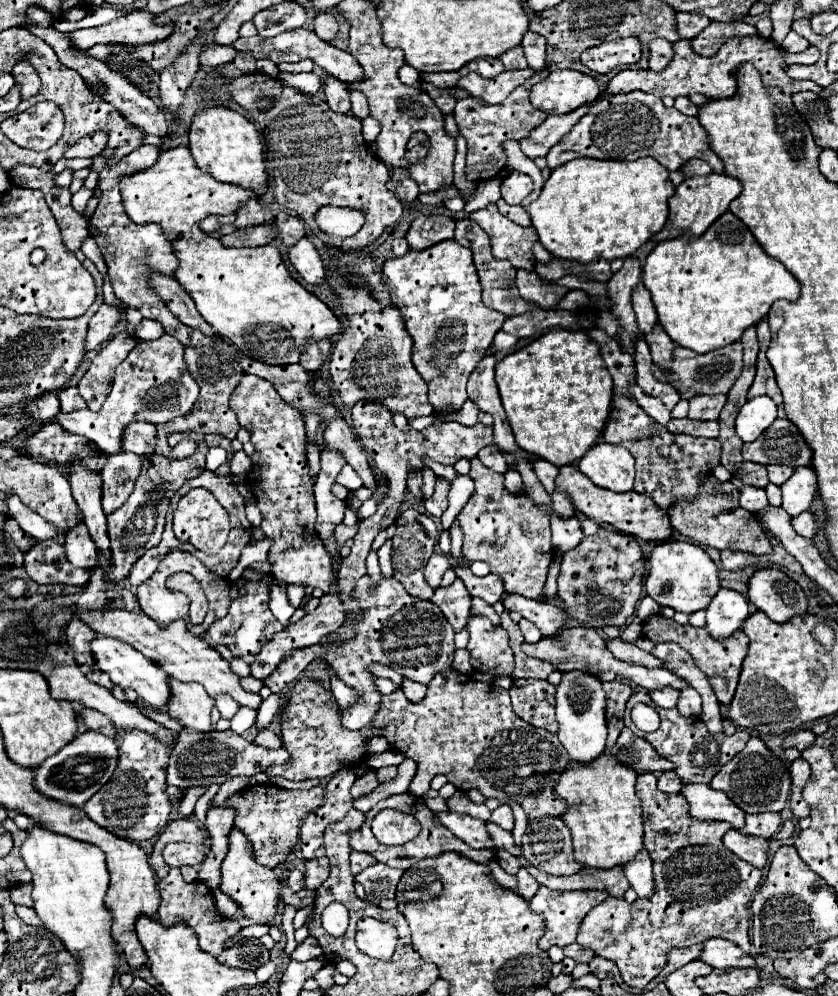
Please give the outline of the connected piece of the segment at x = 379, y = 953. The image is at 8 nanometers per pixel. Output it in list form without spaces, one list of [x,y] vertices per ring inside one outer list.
[[[364,918],[358,922],[356,944],[364,954],[380,960],[390,960],[396,942],[398,942],[398,932],[392,924],[374,918]]]

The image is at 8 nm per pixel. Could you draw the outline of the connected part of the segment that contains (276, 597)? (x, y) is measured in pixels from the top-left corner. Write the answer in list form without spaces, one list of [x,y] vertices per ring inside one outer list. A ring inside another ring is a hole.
[[[272,580],[272,588],[270,588],[270,610],[272,614],[284,624],[288,626],[288,620],[290,616],[294,614],[294,606],[288,602],[288,596],[286,596],[286,584],[280,584],[278,580]]]

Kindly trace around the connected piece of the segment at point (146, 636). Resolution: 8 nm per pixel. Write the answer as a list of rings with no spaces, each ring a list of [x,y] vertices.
[[[76,610],[76,616],[88,624],[92,630],[102,632],[106,636],[116,636],[128,644],[132,644],[138,652],[142,652],[148,660],[154,660],[154,664],[160,664],[168,672],[168,676],[180,680],[180,682],[198,682],[206,688],[206,692],[216,698],[218,694],[230,694],[240,706],[248,708],[258,708],[260,706],[260,696],[250,694],[242,690],[238,676],[230,670],[228,662],[212,648],[208,646],[202,638],[194,636],[186,628],[186,620],[176,620],[168,628],[160,628],[150,616],[142,612],[128,612],[128,610]]]

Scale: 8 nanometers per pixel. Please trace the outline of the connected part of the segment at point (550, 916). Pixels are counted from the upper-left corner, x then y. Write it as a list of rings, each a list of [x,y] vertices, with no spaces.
[[[540,888],[538,894],[530,900],[530,906],[532,910],[544,914],[546,918],[546,932],[544,936],[540,938],[538,946],[542,950],[548,950],[550,946],[568,946],[572,942],[576,942],[576,936],[578,936],[578,928],[584,920],[584,916],[594,908],[598,906],[600,902],[604,902],[608,898],[608,892],[600,892],[600,890],[572,890],[572,892],[556,892],[556,890],[550,890],[550,888]]]

